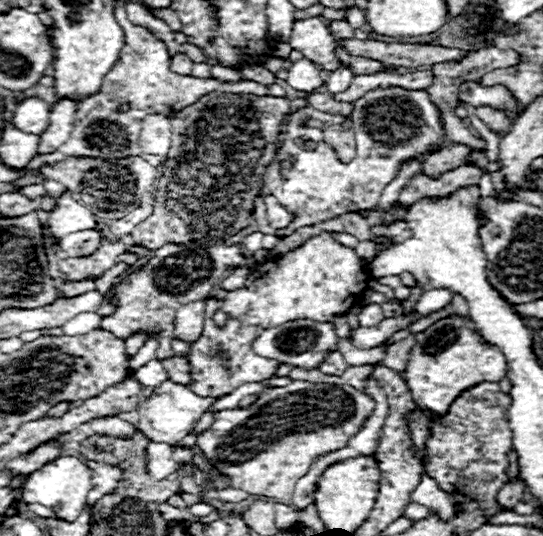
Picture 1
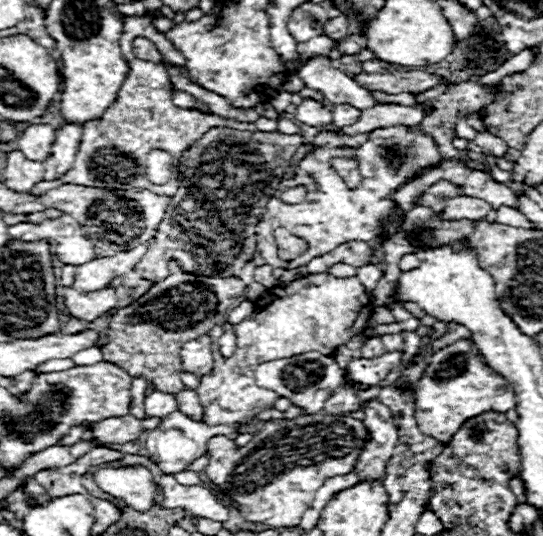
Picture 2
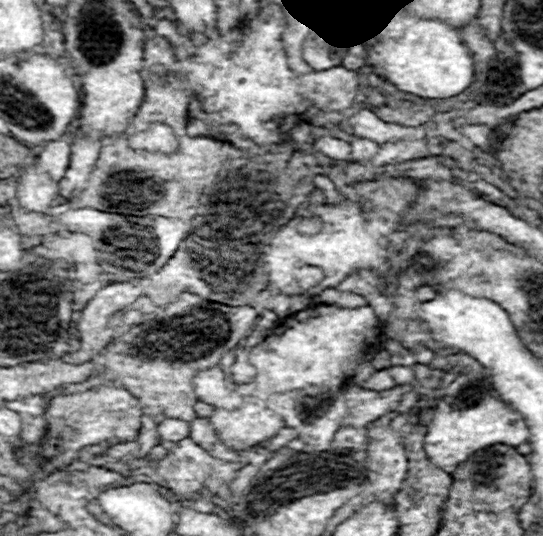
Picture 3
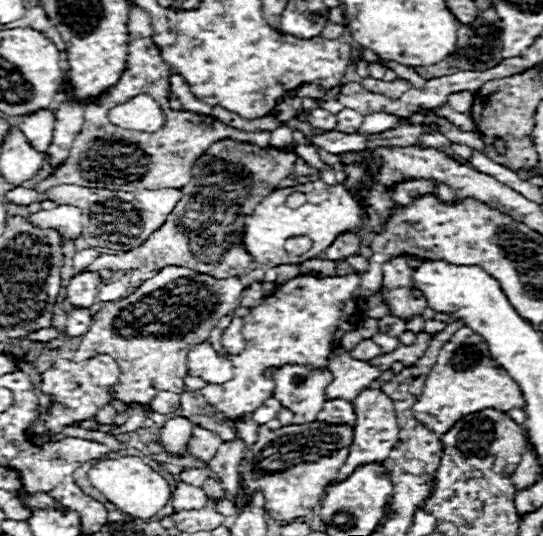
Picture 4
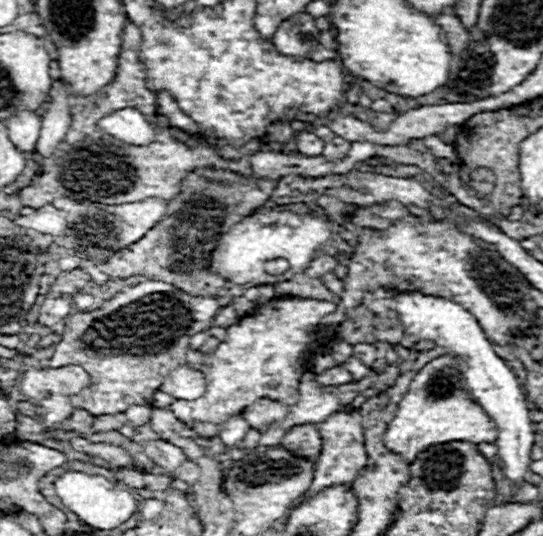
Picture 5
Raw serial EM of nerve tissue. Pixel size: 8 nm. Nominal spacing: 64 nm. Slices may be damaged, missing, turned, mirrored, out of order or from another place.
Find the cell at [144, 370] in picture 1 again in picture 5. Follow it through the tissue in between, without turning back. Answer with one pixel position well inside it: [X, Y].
[138, 415]

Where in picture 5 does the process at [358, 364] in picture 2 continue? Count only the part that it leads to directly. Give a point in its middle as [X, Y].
[316, 404]

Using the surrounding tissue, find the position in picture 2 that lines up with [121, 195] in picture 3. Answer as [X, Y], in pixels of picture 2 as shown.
[106, 169]

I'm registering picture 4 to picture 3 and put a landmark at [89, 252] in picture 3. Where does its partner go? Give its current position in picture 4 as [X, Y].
[75, 227]

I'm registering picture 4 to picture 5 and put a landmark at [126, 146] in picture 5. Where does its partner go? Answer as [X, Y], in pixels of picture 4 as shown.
[141, 133]

